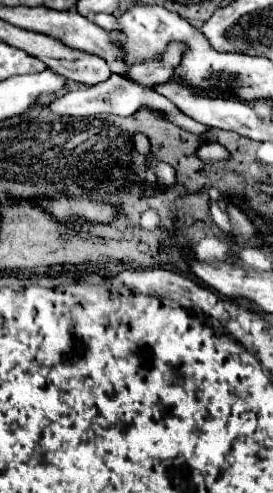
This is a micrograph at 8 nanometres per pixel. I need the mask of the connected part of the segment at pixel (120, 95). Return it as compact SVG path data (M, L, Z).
M112 75L108 81L88 87L88 89L78 89L78 91L70 91L64 97L56 99L50 103L50 109L58 115L72 115L72 117L90 117L90 115L102 115L102 113L110 113L110 115L118 115L118 117L130 117L140 109L150 109L152 113L162 115L164 119L168 119L170 123L174 123L176 127L194 133L194 135L204 135L210 127L196 123L194 119L190 119L188 115L184 115L182 111L178 111L176 105L172 105L172 101L168 101L166 97L162 97L160 93L156 93L154 89L146 89L138 83L126 81L120 75Z

